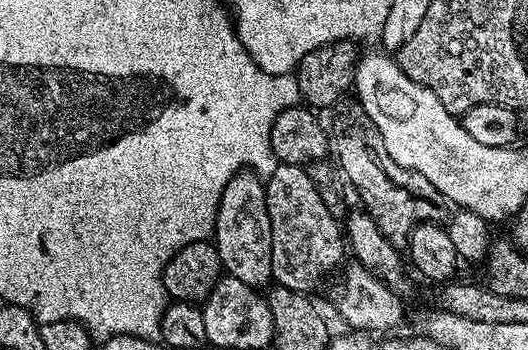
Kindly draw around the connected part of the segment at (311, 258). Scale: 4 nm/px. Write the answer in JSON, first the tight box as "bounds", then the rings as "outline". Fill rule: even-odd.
{"bounds":[265,163,344,292],"outline":[[[278,163],[265,180],[266,205],[271,222],[273,282],[279,287],[313,292],[313,287],[325,277],[344,255],[344,231],[339,220],[328,213],[312,177],[305,166]]]}

